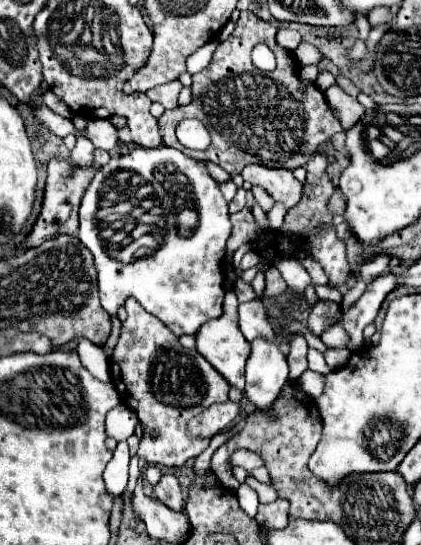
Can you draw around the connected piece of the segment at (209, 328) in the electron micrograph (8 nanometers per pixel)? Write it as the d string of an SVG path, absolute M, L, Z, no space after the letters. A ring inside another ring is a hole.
M229 290L229 292L225 294L223 314L221 314L219 318L211 320L211 322L205 322L205 324L201 326L201 330L195 334L195 346L197 346L199 354L201 354L219 374L223 374L223 378L225 378L229 384L233 384L235 388L243 391L245 387L245 378L243 378L243 374L245 374L245 360L247 360L247 356L249 356L251 346L249 346L249 342L243 338L243 334L241 334L241 330L239 330L239 324L237 324L237 320L239 320L238 306L239 302L237 298L235 298L233 290Z

